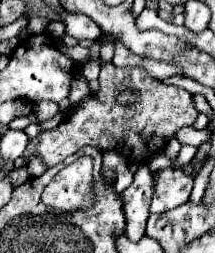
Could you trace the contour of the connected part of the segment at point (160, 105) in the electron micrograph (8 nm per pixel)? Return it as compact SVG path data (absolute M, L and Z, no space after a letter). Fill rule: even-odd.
M103 63L99 81L99 91L73 105L59 127L51 131L41 131L35 139L29 141L29 147L23 151L25 163L29 163L33 157L39 157L47 167L53 167L69 155L77 153L79 149L93 145L101 151L115 151L123 155L123 159L129 163L135 161L143 165L153 153L161 151L179 129L193 125L199 115L193 105L193 95L189 91L155 81L139 67L135 71L119 71L113 63ZM125 89L135 89L139 93L139 99L121 105L117 97Z

